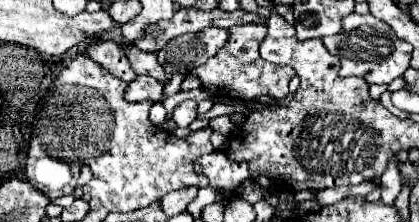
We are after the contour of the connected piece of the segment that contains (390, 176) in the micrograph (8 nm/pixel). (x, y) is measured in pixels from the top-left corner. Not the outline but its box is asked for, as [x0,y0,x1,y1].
[380,160,402,206]

